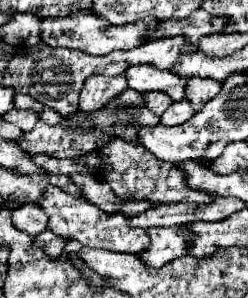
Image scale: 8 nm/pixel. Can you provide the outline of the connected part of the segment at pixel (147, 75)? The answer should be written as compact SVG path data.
M135 66L127 68L125 72L129 88L139 90L139 92L151 92L151 90L161 90L169 94L175 102L185 98L185 80L175 76L171 70L159 70L151 66Z

